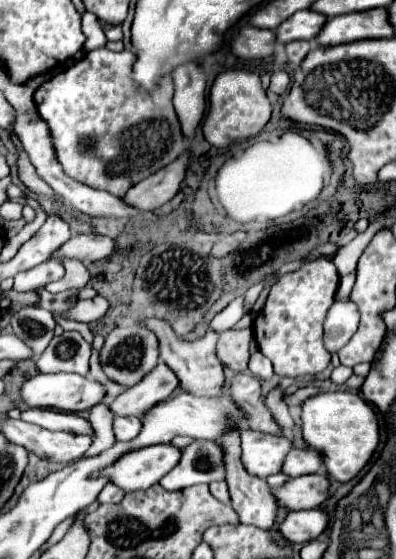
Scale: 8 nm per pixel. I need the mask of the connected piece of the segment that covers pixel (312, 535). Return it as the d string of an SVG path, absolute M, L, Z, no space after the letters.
M318 509L290 511L286 519L278 525L278 533L288 543L308 543L316 539L328 525L328 513Z

